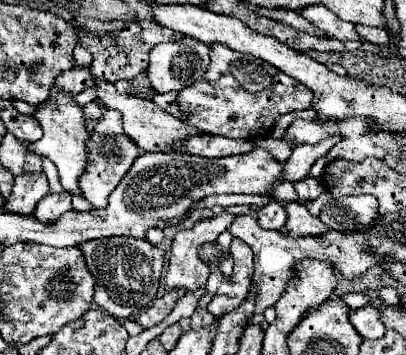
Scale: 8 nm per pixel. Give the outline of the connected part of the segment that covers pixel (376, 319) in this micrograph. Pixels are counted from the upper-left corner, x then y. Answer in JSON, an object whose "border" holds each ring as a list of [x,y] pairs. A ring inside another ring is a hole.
{"border":[[[366,305],[360,309],[350,309],[350,321],[364,339],[384,337],[386,329],[384,329],[384,323],[380,323],[380,309],[382,305]]]}

